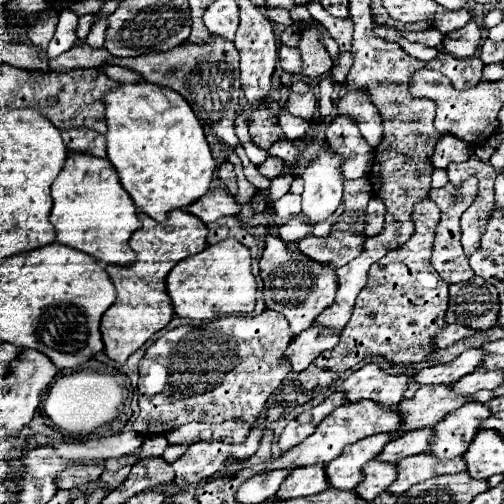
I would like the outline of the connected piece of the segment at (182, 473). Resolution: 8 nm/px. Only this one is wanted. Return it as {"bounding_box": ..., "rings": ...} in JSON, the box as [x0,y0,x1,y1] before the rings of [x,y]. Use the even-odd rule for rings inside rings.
{"bounding_box":[172,424,264,486],"rings":[[[264,424],[250,430],[248,438],[242,444],[224,444],[224,442],[198,442],[188,446],[188,450],[172,462],[176,472],[172,484],[174,486],[196,486],[202,480],[220,472],[226,458],[250,458],[256,454],[260,436],[264,432]]]}

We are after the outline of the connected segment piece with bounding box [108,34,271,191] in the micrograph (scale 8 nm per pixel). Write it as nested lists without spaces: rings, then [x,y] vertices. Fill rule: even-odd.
[[[210,34],[210,38],[202,44],[184,42],[172,50],[150,52],[150,54],[136,56],[136,58],[110,56],[108,64],[130,68],[130,70],[138,72],[148,82],[154,82],[154,84],[172,88],[174,92],[180,92],[180,96],[184,96],[184,100],[188,100],[194,106],[192,110],[196,112],[196,116],[202,122],[212,122],[210,126],[214,128],[214,132],[226,144],[232,144],[236,148],[236,154],[242,160],[247,180],[260,191],[270,188],[270,179],[262,176],[257,167],[250,162],[244,148],[240,146],[240,140],[234,130],[234,116],[240,108],[240,70],[238,70],[238,52],[236,52],[234,42],[226,40],[224,36]]]

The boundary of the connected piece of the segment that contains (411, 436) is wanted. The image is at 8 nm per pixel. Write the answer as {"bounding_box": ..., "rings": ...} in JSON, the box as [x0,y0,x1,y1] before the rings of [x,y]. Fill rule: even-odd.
{"bounding_box":[378,428,434,460],"rings":[[[420,428],[412,432],[404,432],[402,436],[394,438],[384,446],[384,452],[380,452],[378,460],[402,460],[406,456],[422,454],[430,448],[430,442],[434,438],[434,428]]]}

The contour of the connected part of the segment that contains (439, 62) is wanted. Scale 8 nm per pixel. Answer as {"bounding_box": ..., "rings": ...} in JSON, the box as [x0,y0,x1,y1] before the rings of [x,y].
{"bounding_box":[428,52,484,90],"rings":[[[448,52],[440,54],[442,56],[428,62],[428,68],[442,72],[456,86],[456,90],[468,90],[480,82],[484,68],[484,62],[480,58],[454,58]]]}

